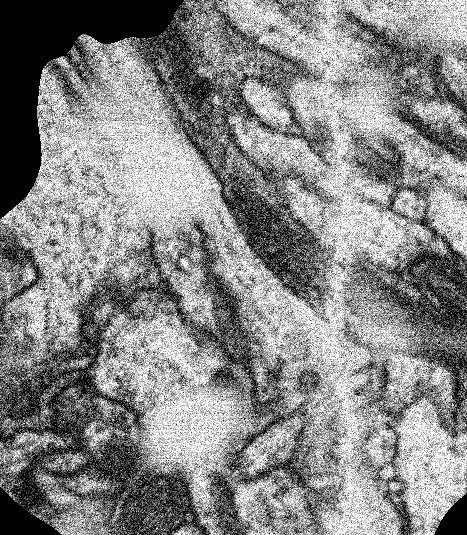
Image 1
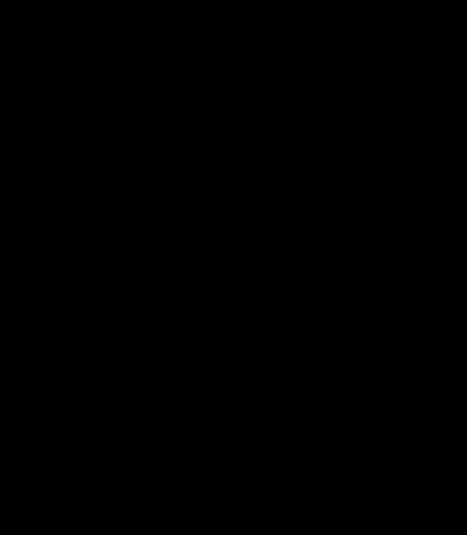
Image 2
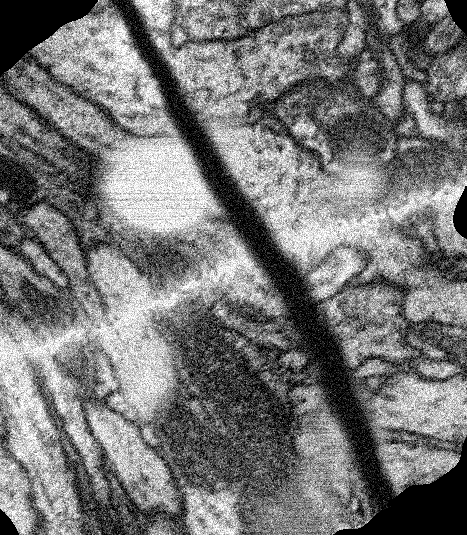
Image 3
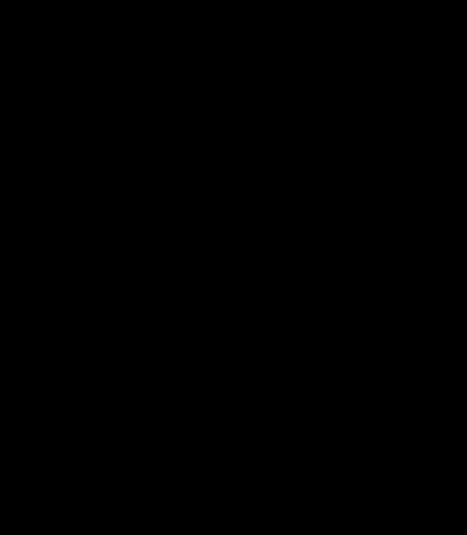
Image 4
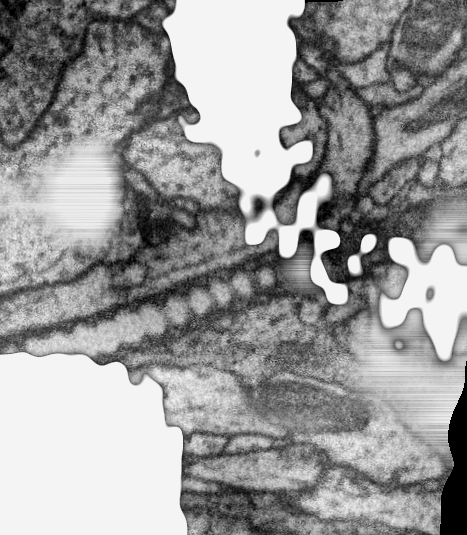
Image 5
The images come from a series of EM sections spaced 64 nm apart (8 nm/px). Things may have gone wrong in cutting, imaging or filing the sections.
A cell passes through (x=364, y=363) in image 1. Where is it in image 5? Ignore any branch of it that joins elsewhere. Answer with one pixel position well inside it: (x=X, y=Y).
(x=310, y=312)

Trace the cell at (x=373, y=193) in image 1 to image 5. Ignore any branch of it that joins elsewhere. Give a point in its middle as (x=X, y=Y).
(x=196, y=446)

